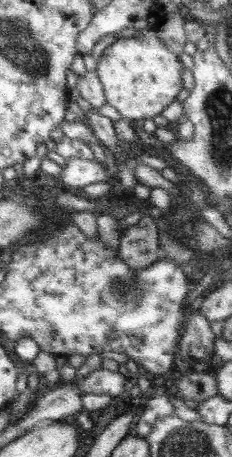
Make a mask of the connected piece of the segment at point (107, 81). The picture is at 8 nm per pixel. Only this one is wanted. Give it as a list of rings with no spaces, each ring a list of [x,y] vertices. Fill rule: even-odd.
[[[153,29],[142,30],[133,37],[128,33],[118,35],[114,42],[102,49],[94,70],[107,103],[128,121],[159,120],[160,112],[183,88],[180,79],[183,67],[176,55],[164,47]]]

